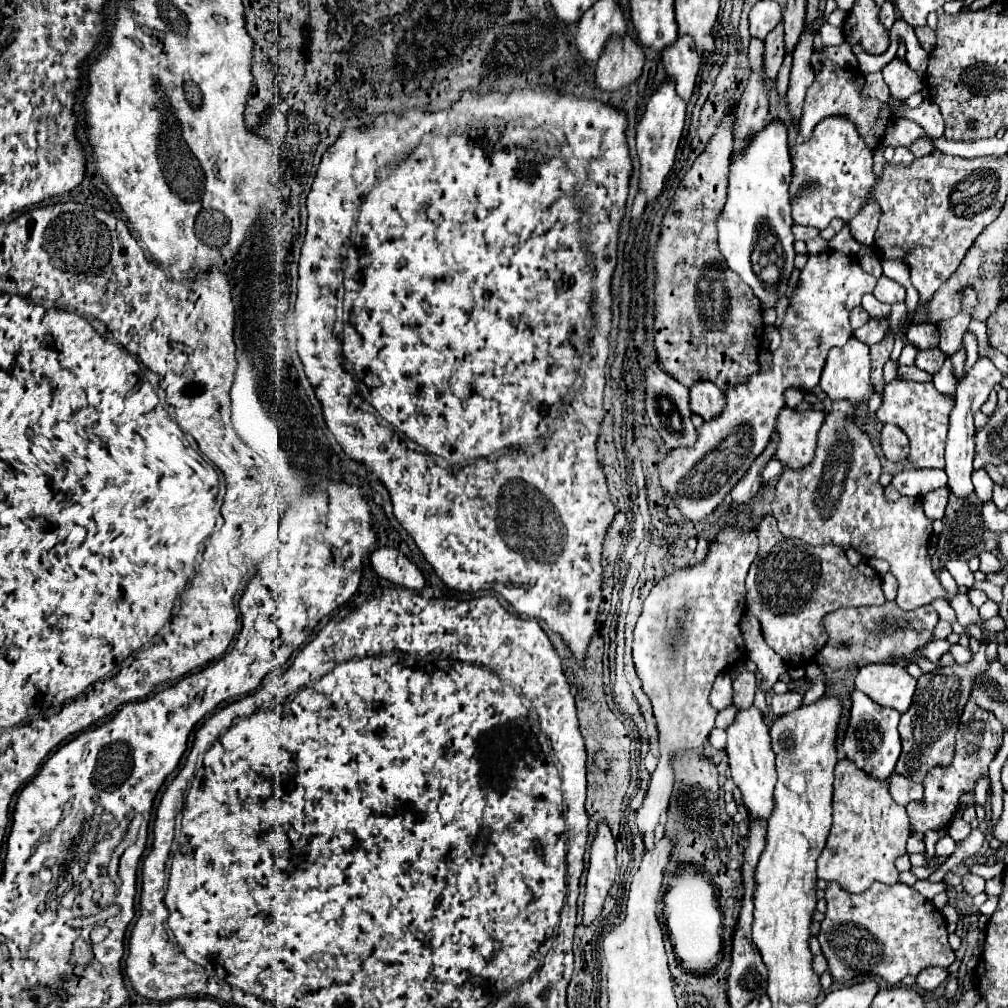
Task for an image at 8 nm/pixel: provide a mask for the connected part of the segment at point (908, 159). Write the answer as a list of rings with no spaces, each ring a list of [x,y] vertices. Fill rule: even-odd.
[[[897,148],[891,164],[893,164],[893,166],[911,166],[913,160],[915,160],[915,156],[911,154],[909,148]]]

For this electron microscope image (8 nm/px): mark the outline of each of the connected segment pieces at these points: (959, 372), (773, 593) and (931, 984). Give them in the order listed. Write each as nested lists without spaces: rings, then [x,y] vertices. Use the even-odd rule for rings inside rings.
[[[961,346],[955,354],[949,354],[947,358],[953,362],[953,374],[955,374],[955,378],[961,378],[961,376],[963,376],[963,372],[965,372],[965,362],[967,362],[965,346]]]
[[[773,514],[761,518],[757,526],[757,536],[759,552],[747,574],[747,612],[757,616],[765,642],[783,658],[787,666],[805,666],[813,662],[817,652],[825,646],[827,634],[821,626],[825,614],[845,606],[879,606],[885,602],[881,576],[871,566],[851,566],[841,546],[809,546],[799,540],[789,540],[779,532]]]
[[[925,968],[917,974],[917,988],[935,990],[947,978],[947,970],[943,968]]]

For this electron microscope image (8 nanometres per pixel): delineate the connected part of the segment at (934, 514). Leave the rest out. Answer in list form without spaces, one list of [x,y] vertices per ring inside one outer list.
[[[939,488],[939,490],[929,492],[927,496],[923,496],[923,508],[925,508],[925,514],[927,514],[931,520],[943,518],[947,500],[949,500],[949,488]]]

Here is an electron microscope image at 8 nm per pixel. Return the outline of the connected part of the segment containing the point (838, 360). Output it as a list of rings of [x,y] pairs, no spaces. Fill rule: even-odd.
[[[851,336],[845,346],[829,350],[829,356],[827,356],[819,386],[831,400],[847,398],[847,400],[859,404],[861,400],[867,400],[873,394],[873,386],[871,386],[871,380],[869,380],[869,370],[871,370],[869,346],[859,342],[855,336]]]

